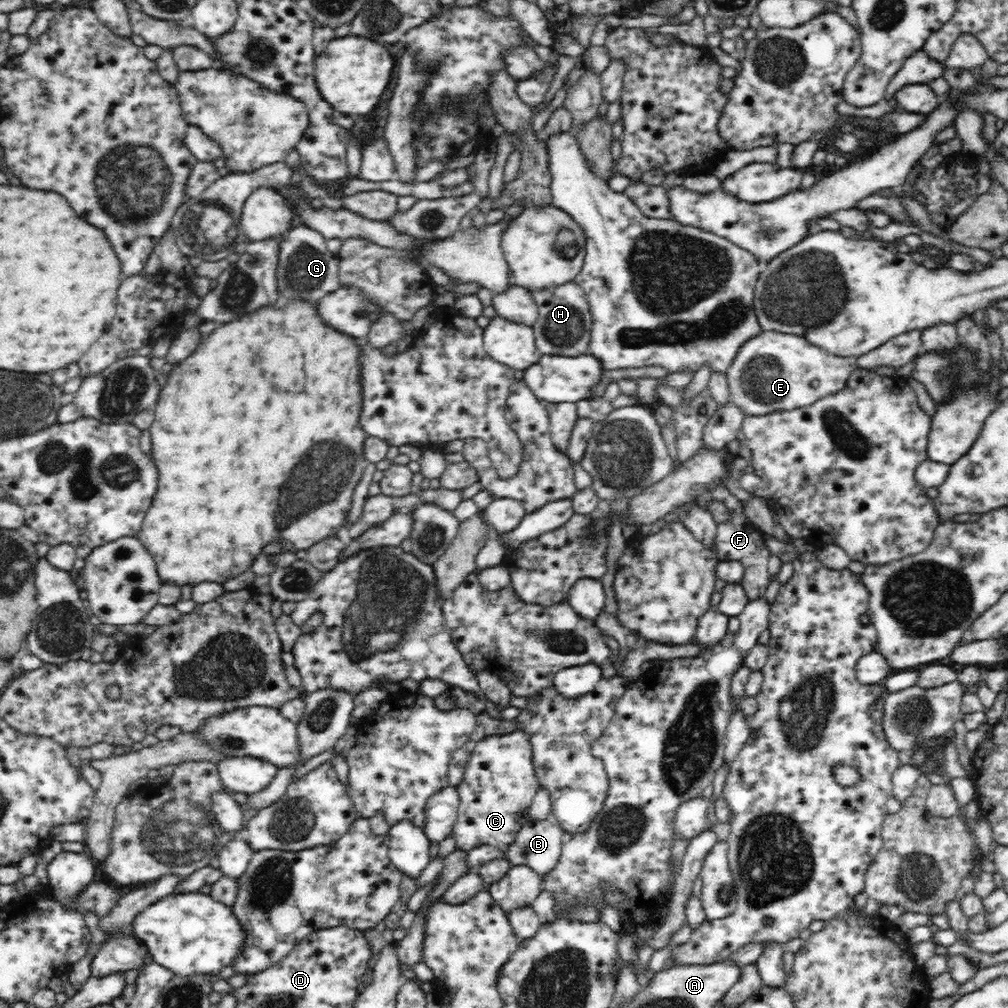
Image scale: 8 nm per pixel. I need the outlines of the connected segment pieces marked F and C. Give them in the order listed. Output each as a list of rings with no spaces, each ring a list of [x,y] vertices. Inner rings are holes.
[[[724,484],[706,493],[705,497],[724,502],[730,513],[730,518],[727,522],[717,524],[716,550],[714,552],[716,552],[718,561],[738,561],[738,563],[742,563],[746,572],[739,584],[746,590],[749,601],[754,601],[760,597],[764,598],[772,577],[770,572],[768,572],[771,551],[766,546],[761,530],[746,517],[744,509],[742,509],[742,501],[730,494]]]
[[[520,726],[514,732],[484,737],[472,750],[462,780],[456,789],[459,794],[460,806],[451,835],[454,836],[455,848],[468,852],[476,846],[488,845],[507,851],[516,840],[517,833],[532,818],[529,806],[536,796],[538,781],[533,767],[533,750],[529,736]]]

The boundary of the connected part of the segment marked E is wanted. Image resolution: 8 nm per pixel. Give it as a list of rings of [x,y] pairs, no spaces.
[[[762,331],[748,340],[726,370],[729,400],[748,416],[764,416],[814,404],[822,396],[846,388],[850,374],[857,369],[857,357],[826,354],[802,336]]]

